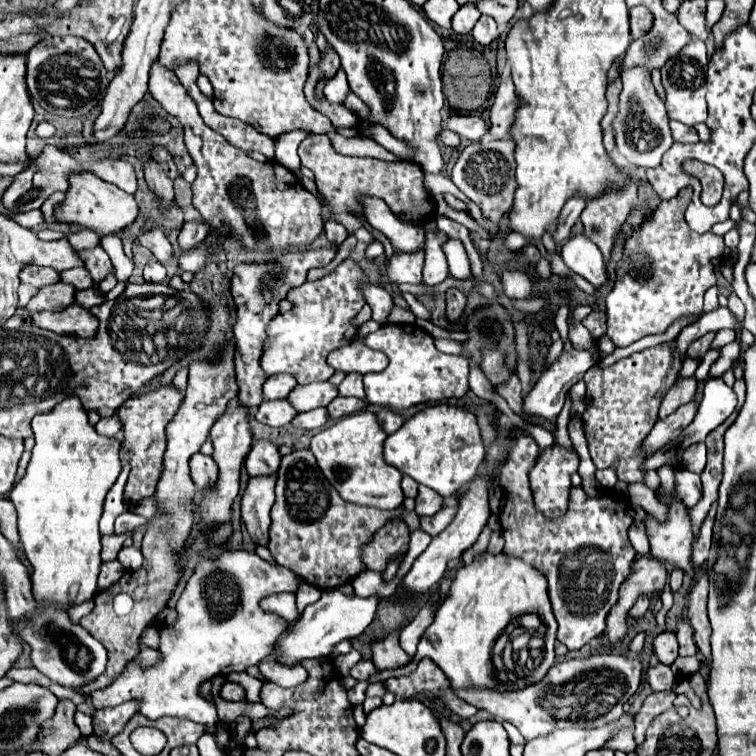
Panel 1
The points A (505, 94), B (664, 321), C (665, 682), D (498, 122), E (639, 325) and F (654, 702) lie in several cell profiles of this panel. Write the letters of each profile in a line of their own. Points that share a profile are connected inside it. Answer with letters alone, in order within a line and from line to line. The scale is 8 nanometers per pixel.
A D
B E
C
F

